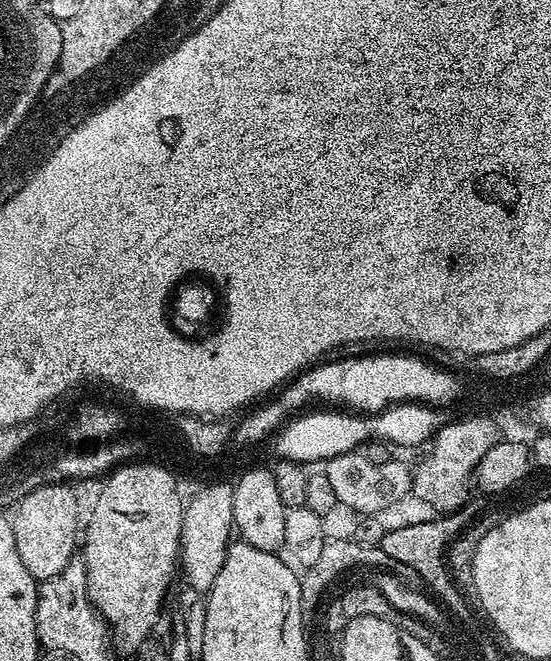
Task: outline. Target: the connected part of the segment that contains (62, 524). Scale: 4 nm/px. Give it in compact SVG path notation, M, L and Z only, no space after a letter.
M67 483L47 484L38 490L30 490L14 506L16 513L10 519L14 530L14 546L22 566L38 582L62 574L62 570L78 552L78 528L76 532L76 492Z

